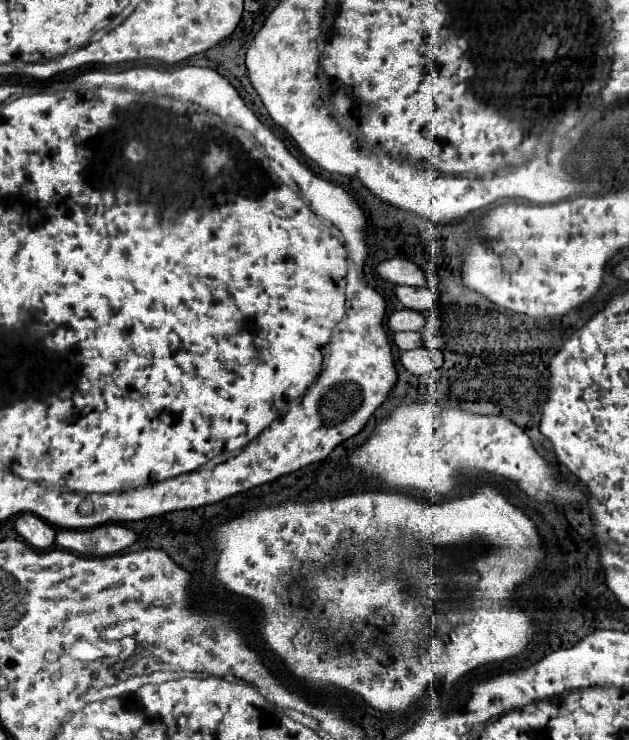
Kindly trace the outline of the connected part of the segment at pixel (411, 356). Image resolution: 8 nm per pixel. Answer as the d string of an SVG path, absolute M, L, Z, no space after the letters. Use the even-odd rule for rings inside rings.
M418 347L412 351L404 351L400 361L412 375L428 375L442 367L444 357L440 351L432 351L428 347Z

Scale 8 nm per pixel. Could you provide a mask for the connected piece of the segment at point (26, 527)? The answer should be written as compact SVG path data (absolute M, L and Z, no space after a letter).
M24 513L20 517L16 517L14 521L14 531L32 547L36 549L46 549L54 543L56 531L50 523L42 521L40 517L32 515L32 513Z

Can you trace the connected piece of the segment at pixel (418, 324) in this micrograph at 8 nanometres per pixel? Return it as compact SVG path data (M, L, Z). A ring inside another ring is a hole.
M400 309L388 317L388 329L394 333L396 331L422 331L424 329L424 317L418 311Z

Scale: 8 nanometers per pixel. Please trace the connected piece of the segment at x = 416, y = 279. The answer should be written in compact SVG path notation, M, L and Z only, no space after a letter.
M394 257L394 259L388 259L388 261L382 261L378 265L378 275L394 285L412 285L412 287L428 287L428 279L424 275L424 271L408 261L408 259L400 259L400 257Z

